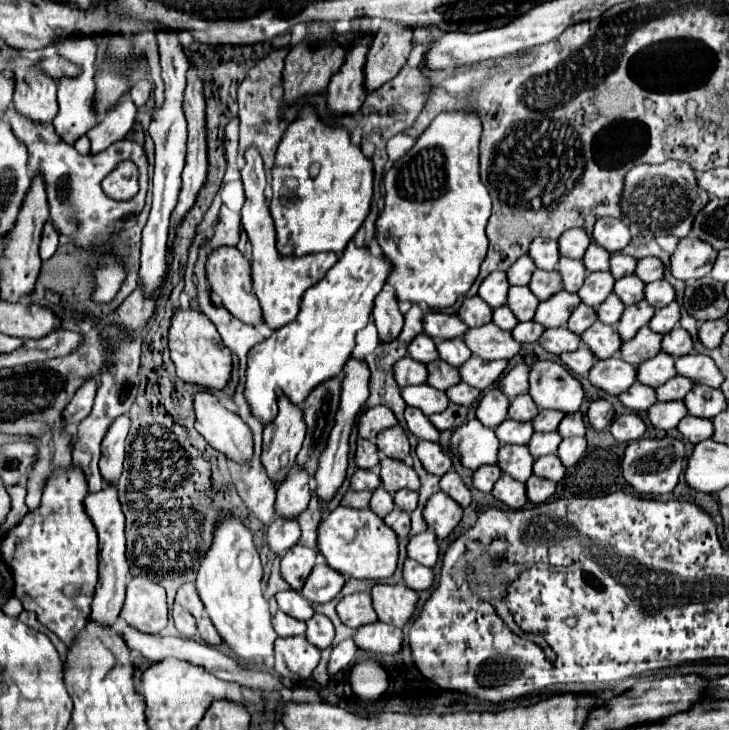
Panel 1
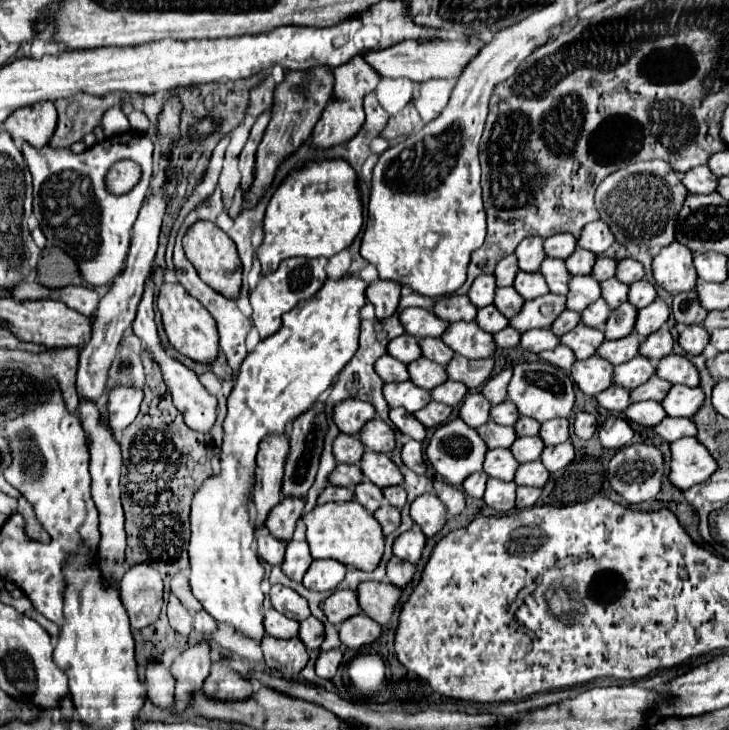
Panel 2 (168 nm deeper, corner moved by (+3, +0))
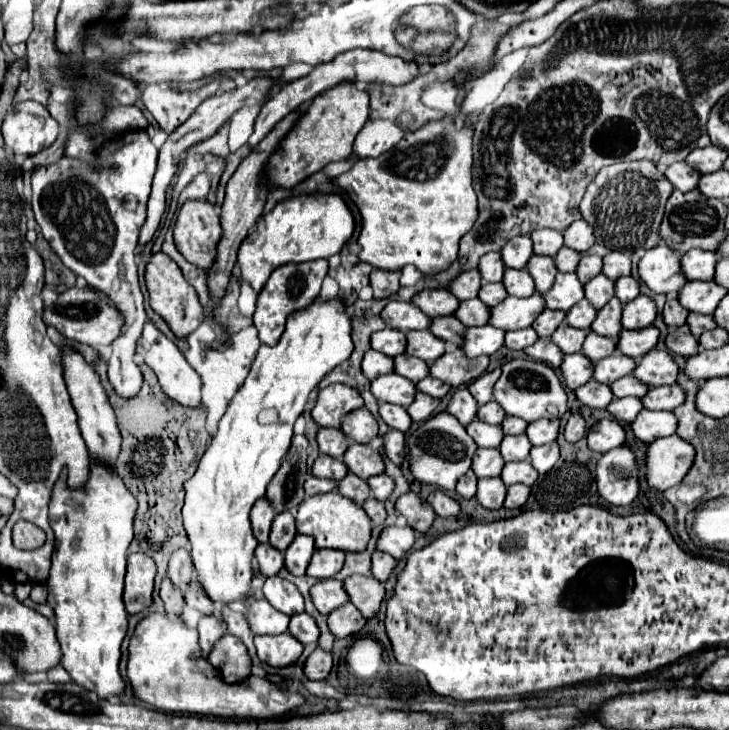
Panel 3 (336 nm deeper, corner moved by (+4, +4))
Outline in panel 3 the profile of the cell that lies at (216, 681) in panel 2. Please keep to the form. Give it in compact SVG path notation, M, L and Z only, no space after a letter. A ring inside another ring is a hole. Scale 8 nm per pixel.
M226 633L222 639L214 643L208 659L216 669L220 669L226 681L240 681L250 675L252 663L250 663L248 649L238 637L230 633Z

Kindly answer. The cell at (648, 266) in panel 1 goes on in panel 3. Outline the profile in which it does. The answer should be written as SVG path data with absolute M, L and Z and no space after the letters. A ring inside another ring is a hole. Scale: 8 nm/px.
M620 251L608 253L608 255L604 257L602 273L604 273L608 279L612 279L612 281L616 281L616 279L620 279L620 277L624 277L624 275L630 275L630 257L624 255L624 253L620 253Z

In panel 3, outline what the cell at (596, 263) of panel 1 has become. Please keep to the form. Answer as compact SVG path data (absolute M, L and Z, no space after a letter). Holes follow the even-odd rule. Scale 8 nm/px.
M562 247L554 255L554 263L560 273L572 273L578 267L578 261L580 261L580 253L574 253L572 249L566 249L566 247Z

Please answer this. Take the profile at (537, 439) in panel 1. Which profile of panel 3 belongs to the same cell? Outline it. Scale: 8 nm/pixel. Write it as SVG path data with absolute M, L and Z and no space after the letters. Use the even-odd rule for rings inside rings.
M508 435L500 443L500 455L502 455L502 459L506 463L508 461L524 461L524 459L528 459L530 449L532 449L532 445L530 445L526 435Z

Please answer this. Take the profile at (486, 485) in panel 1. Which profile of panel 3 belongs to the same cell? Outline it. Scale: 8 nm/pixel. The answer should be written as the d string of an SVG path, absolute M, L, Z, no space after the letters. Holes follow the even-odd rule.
M468 471L466 475L462 475L460 479L458 479L458 483L456 483L456 493L460 495L460 497L464 497L464 499L472 499L474 495L476 495L476 477L474 477L474 473L472 471Z

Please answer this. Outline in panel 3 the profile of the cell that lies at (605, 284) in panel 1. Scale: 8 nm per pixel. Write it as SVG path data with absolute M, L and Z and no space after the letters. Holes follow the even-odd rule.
M558 273L554 285L546 293L542 293L542 297L546 309L566 311L570 309L570 305L576 305L580 299L584 299L584 285L580 285L574 273Z

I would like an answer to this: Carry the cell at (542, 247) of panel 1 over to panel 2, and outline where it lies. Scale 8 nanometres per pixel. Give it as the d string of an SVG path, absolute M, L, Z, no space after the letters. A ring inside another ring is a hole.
M527 237L519 243L519 247L515 249L517 261L519 261L519 269L521 271L537 271L543 263L545 249L543 249L543 237Z

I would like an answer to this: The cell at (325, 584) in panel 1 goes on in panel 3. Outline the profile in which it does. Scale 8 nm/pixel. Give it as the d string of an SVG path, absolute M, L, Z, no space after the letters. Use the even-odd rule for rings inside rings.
M316 549L306 573L318 579L328 579L328 577L334 577L342 569L342 565L344 565L344 551Z

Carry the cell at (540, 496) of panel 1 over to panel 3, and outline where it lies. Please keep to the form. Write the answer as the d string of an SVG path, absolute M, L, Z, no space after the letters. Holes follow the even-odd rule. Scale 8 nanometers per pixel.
M510 485L508 487L508 493L506 493L506 501L504 501L504 507L506 509L518 509L526 503L530 495L530 487L526 485Z

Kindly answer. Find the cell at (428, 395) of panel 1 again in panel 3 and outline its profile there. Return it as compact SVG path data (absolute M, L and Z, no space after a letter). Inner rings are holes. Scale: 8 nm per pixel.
M396 373L382 375L372 381L370 385L372 395L382 403L394 403L400 407L408 407L410 401L414 401L416 385L412 381L406 381L406 377L398 377Z

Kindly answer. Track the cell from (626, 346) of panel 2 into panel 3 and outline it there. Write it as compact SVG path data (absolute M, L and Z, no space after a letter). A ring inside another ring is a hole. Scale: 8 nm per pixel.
M590 331L586 335L586 341L584 341L584 347L582 347L582 353L594 363L594 361L600 361L602 357L608 357L610 353L614 353L614 339L608 339L608 337L602 337L594 331Z

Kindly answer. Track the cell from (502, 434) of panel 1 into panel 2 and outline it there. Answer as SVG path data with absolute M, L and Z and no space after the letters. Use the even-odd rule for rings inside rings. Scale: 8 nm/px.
M487 421L487 425L483 425L483 427L477 429L477 433L483 437L483 441L487 443L489 449L511 447L513 441L517 439L515 427L503 427L503 425L497 425L493 421Z

